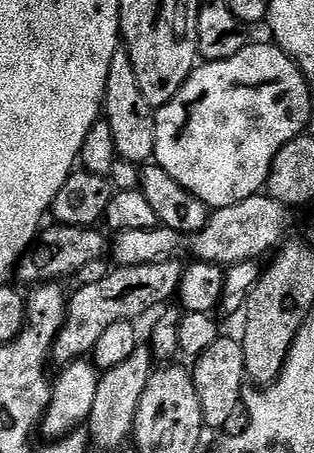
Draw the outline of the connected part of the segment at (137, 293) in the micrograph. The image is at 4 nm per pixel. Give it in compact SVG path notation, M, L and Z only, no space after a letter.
M174 257L151 265L114 266L103 281L78 286L77 292L68 296L65 320L53 342L52 362L63 368L76 359L92 356L95 345L99 345L103 332L111 329L111 325L133 323L148 311L156 312L162 305L168 304L176 296L185 272L181 261Z

